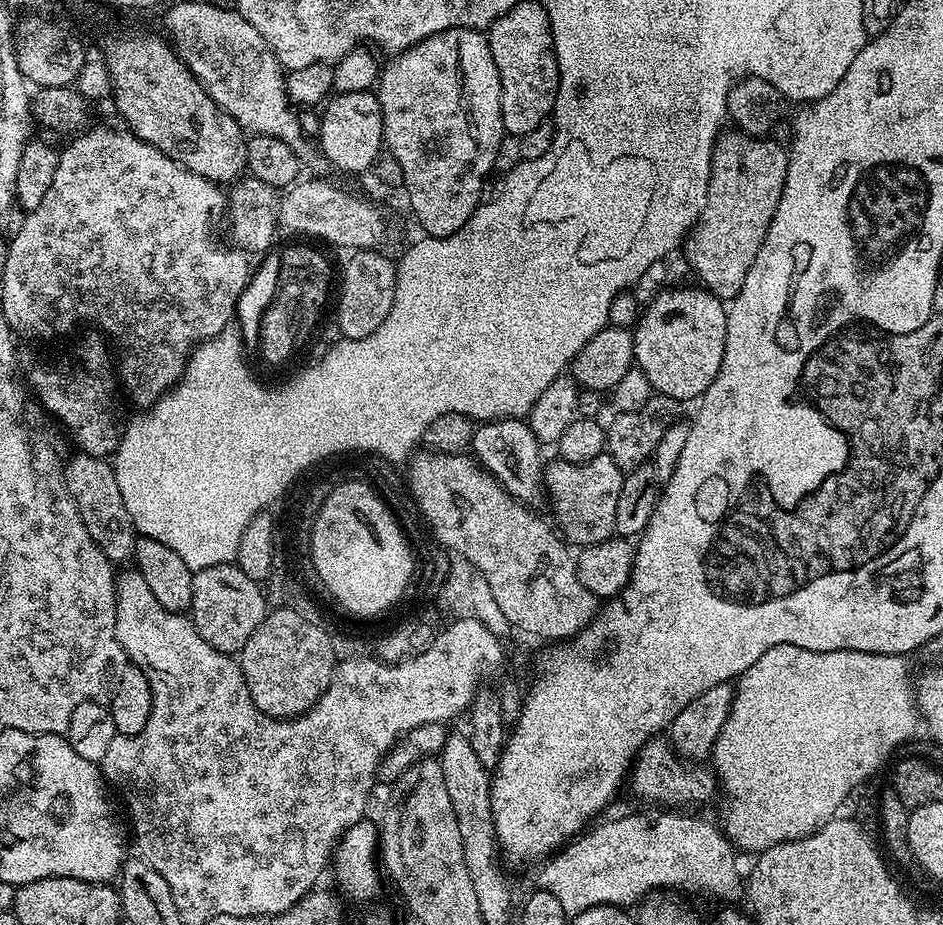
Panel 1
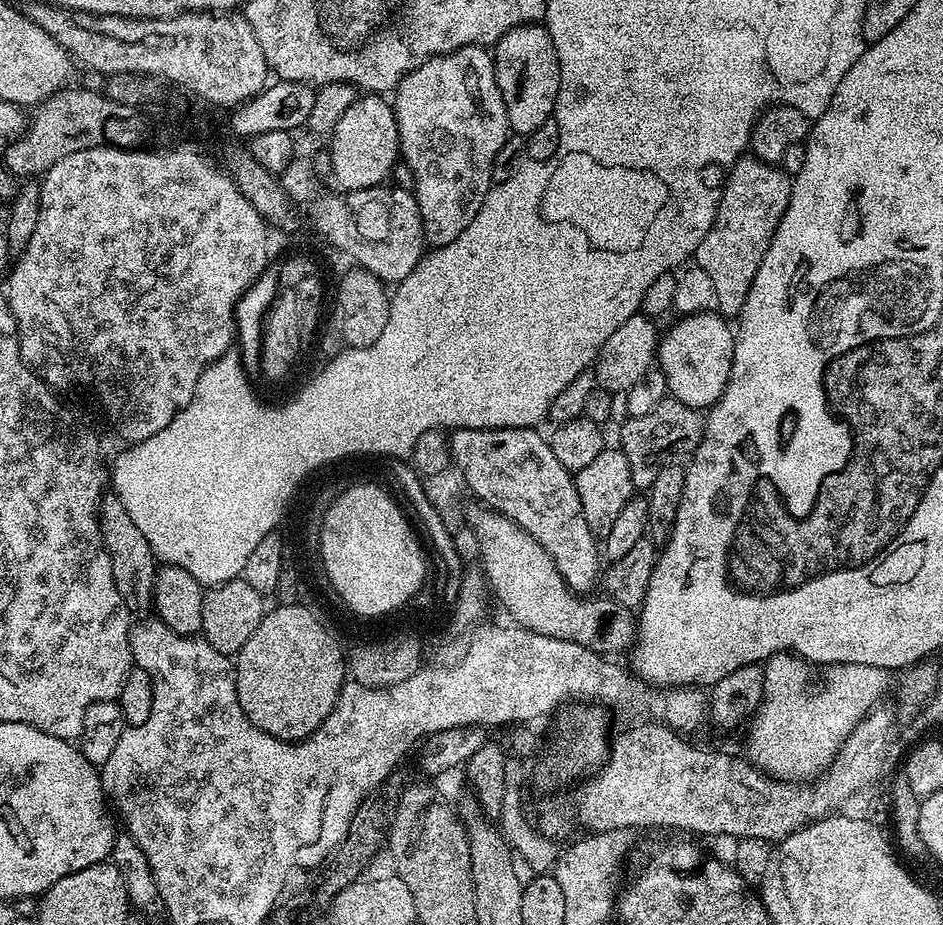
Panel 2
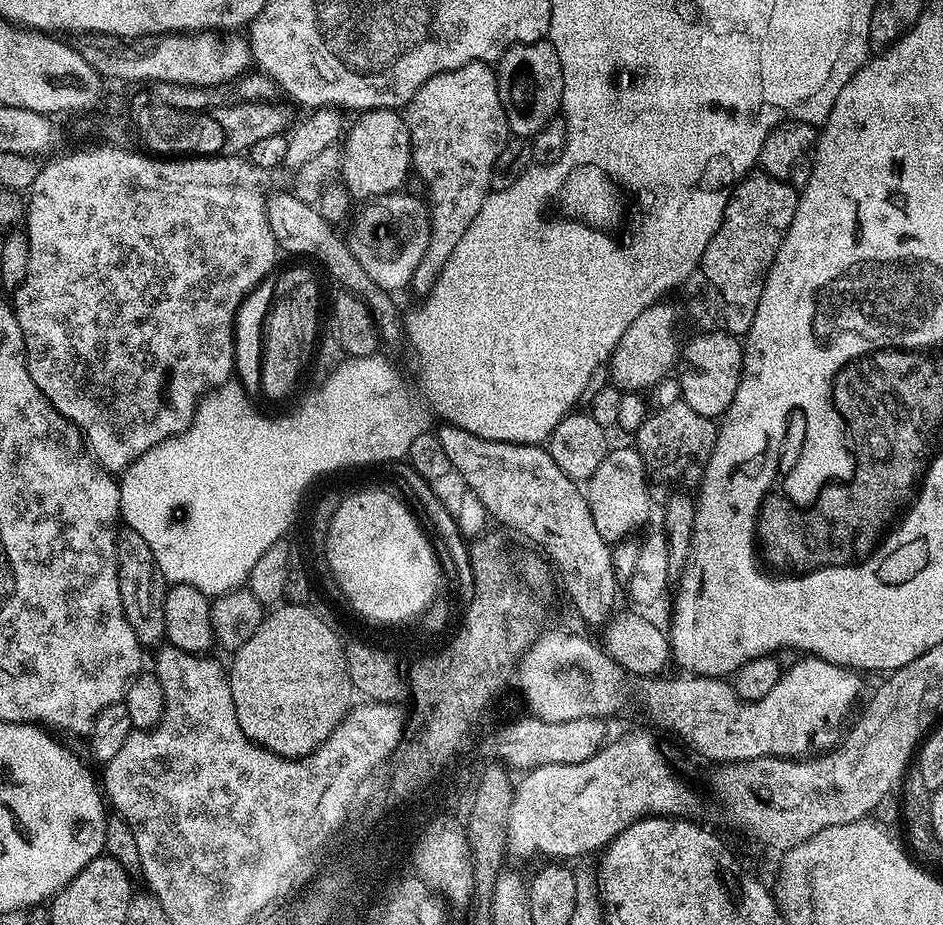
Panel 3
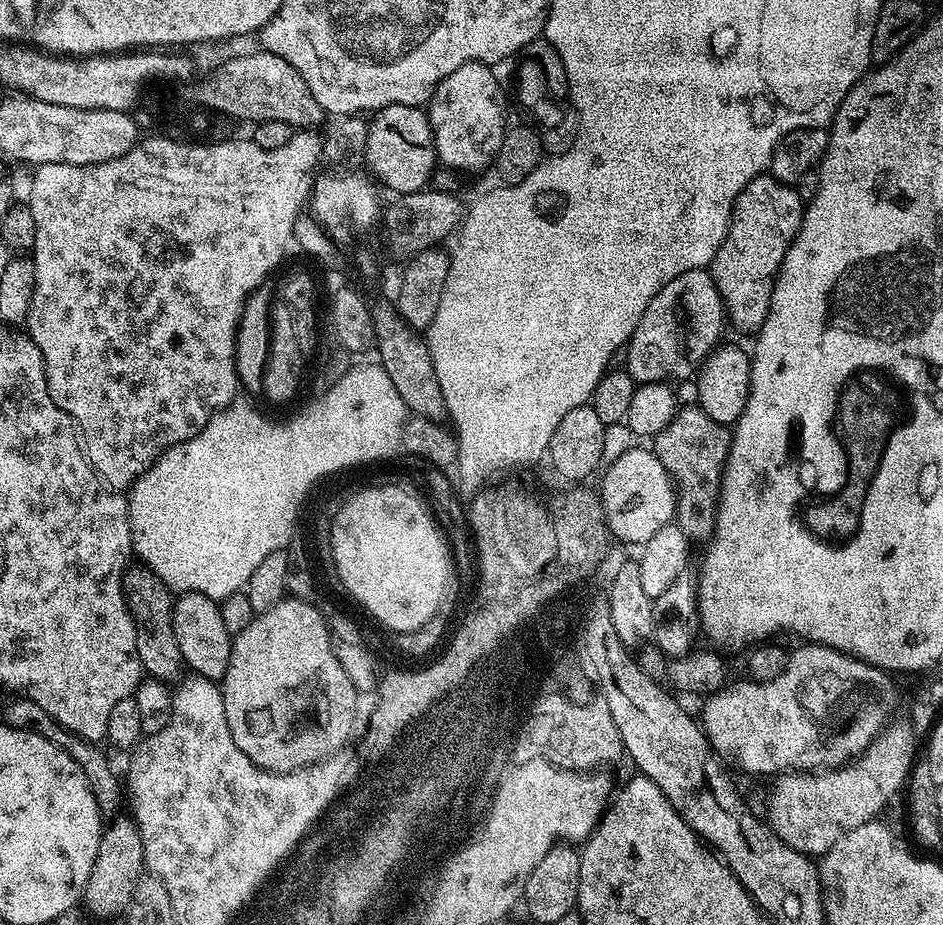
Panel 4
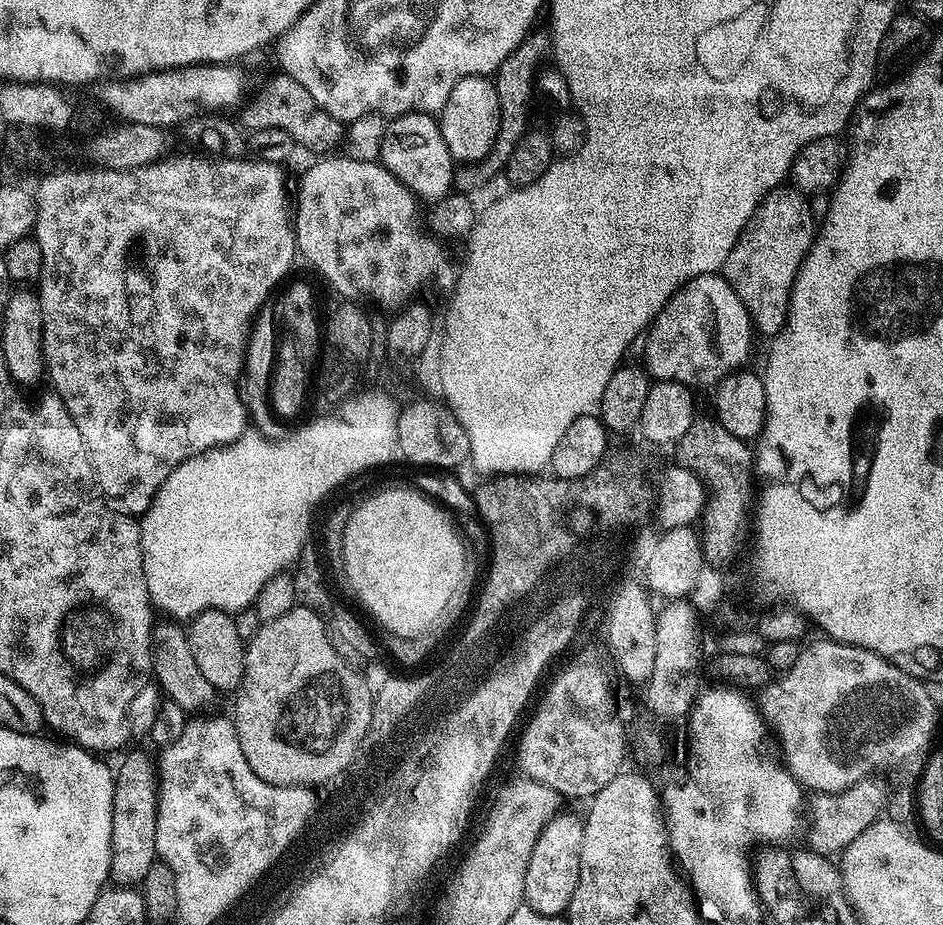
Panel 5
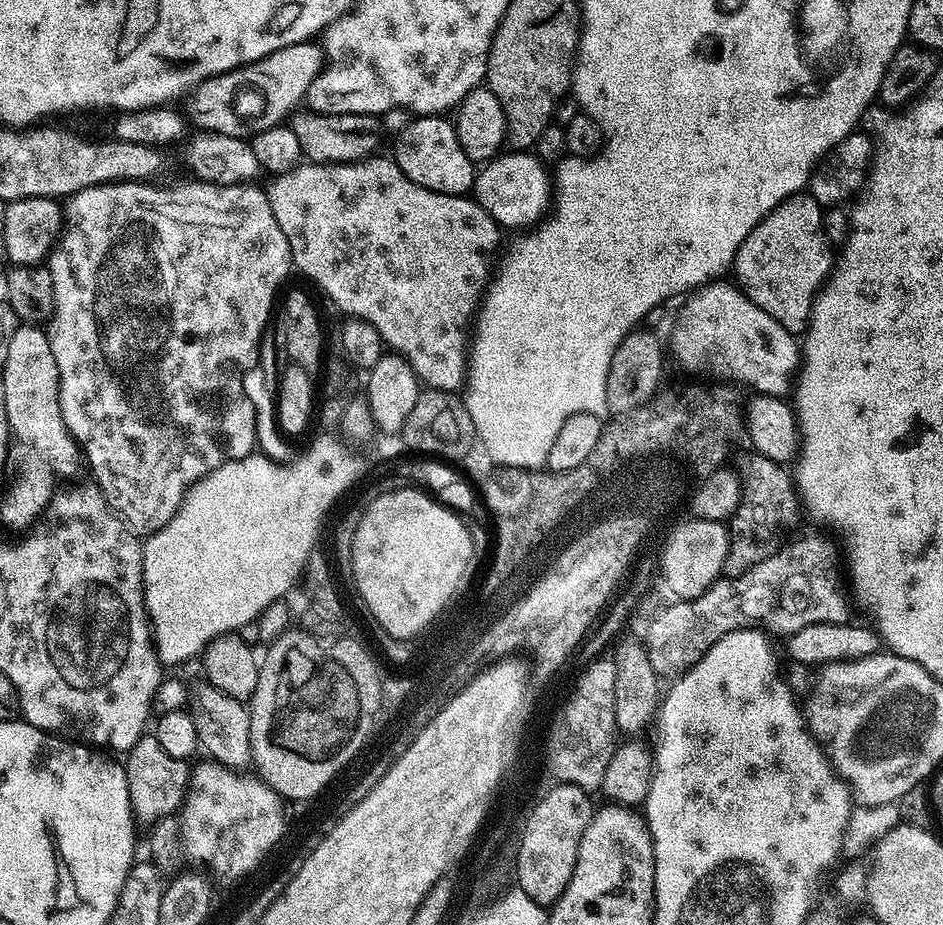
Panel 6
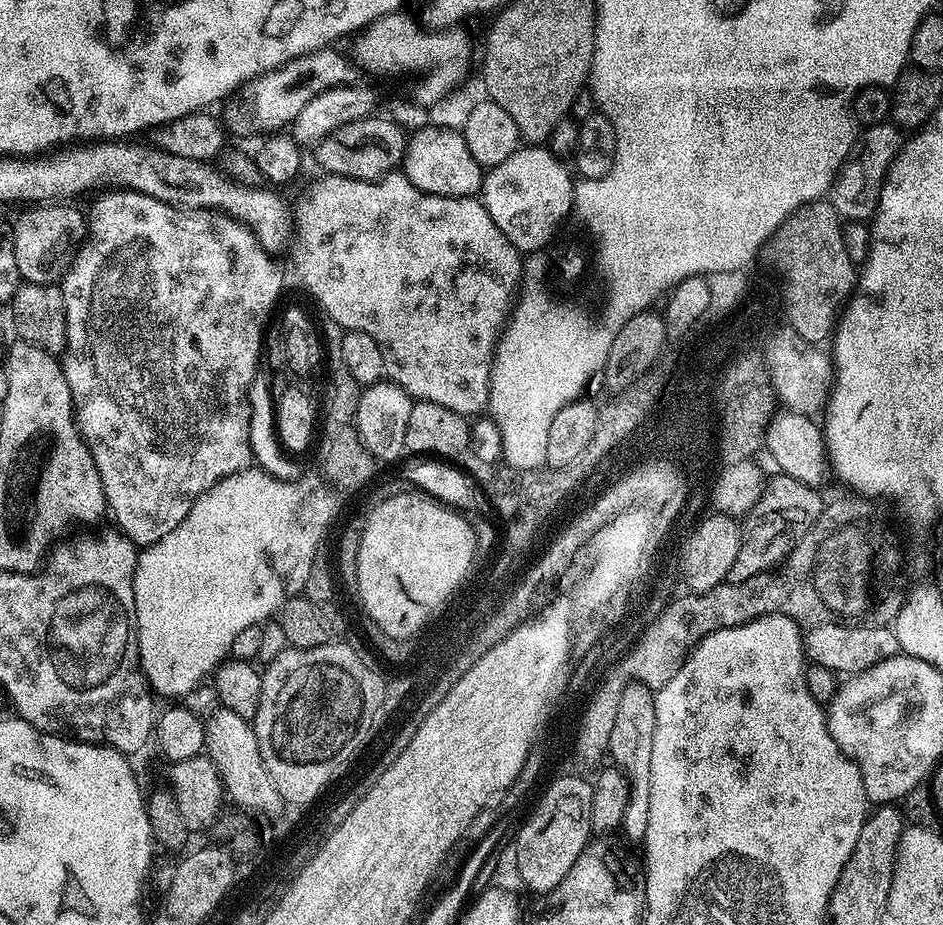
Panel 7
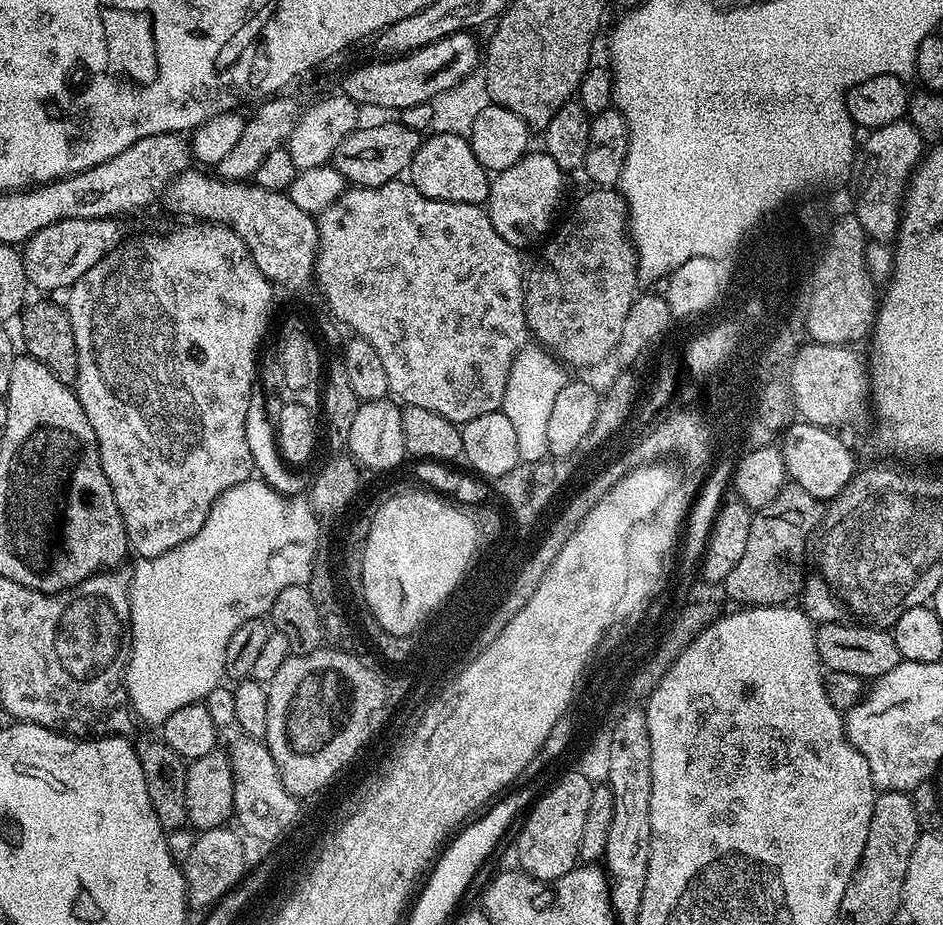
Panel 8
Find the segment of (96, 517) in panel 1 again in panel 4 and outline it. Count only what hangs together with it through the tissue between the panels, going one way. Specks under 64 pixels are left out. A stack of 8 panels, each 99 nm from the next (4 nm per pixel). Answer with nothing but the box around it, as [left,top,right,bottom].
[124,566,186,681]

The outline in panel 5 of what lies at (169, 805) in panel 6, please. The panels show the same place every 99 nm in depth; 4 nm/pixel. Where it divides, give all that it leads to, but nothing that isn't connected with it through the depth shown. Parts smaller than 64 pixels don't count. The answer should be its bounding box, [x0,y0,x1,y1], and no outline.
[111,748,160,886]

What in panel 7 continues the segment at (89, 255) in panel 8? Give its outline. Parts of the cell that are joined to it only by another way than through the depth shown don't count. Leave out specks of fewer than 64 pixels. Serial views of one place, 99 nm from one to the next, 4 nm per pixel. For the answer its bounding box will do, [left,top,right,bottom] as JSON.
[10,202,86,284]

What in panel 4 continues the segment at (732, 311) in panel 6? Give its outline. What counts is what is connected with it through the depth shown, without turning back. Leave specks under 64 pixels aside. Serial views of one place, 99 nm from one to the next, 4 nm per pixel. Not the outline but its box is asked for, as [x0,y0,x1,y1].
[626,270,724,385]

